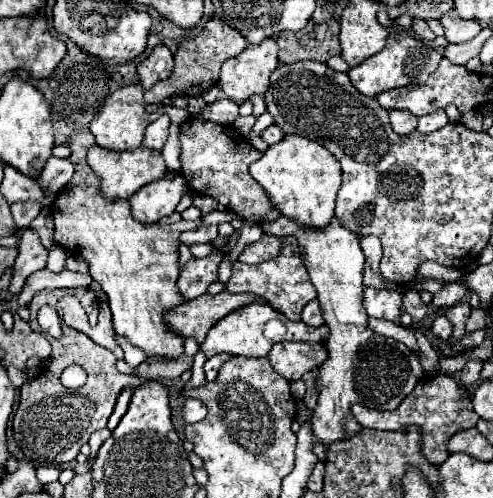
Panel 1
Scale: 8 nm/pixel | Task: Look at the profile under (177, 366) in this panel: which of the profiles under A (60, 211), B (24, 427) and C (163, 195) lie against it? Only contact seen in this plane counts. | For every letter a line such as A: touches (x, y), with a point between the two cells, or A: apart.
A: touches (165, 358)
B: touches (139, 377)
C: apart

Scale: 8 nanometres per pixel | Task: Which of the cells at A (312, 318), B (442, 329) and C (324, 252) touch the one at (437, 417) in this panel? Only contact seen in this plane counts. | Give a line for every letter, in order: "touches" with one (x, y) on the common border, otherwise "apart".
A: apart
B: apart
C: touches (381, 409)

